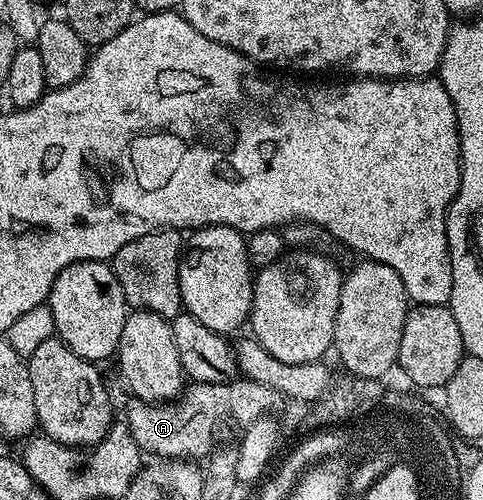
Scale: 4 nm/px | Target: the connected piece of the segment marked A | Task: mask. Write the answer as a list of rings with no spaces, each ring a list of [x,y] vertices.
[[[235,376],[229,382],[190,382],[181,391],[181,398],[182,406],[178,400],[130,400],[127,404],[124,424],[143,455],[157,456],[159,459],[205,459],[215,445],[214,429],[221,418],[234,417],[238,422],[251,424],[263,417],[269,411],[266,409],[276,401],[272,388],[241,376]]]

